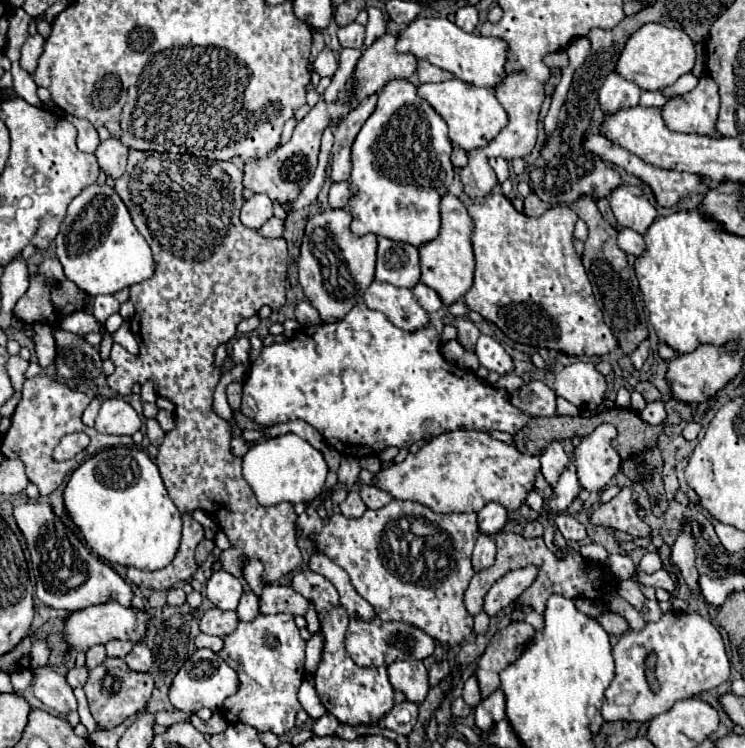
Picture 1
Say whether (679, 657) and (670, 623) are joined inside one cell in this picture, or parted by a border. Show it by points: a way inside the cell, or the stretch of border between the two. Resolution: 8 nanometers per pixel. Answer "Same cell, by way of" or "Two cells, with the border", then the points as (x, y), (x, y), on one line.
Same cell, by way of (676, 640)

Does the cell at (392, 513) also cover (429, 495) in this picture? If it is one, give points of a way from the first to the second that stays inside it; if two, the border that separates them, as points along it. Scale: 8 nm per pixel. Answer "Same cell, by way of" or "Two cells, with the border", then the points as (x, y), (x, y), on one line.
Two cells, with the border (394, 499), (421, 503), (436, 513), (477, 514)

